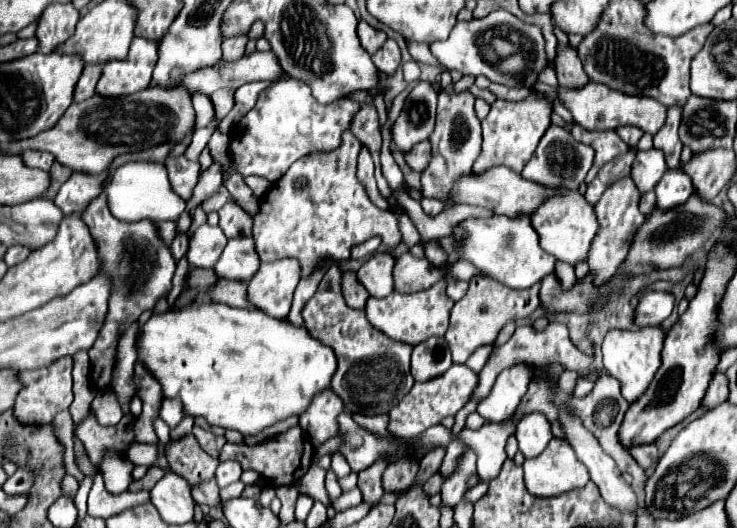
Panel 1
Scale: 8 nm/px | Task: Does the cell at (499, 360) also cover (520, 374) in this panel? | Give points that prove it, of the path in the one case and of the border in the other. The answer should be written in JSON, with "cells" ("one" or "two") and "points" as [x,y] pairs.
{"cells":"two","points":[[476,412],[480,400],[485,399],[491,393],[497,375],[501,371],[519,363],[535,364],[537,369]]}

